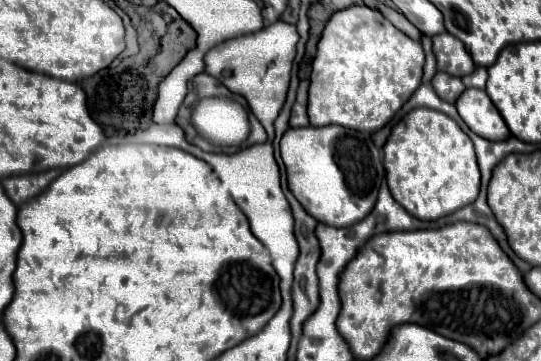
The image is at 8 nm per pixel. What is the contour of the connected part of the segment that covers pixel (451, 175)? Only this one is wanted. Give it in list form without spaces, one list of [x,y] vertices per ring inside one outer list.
[[[413,109],[391,131],[385,147],[387,185],[393,199],[413,217],[433,221],[471,205],[481,189],[473,141],[441,111]]]

